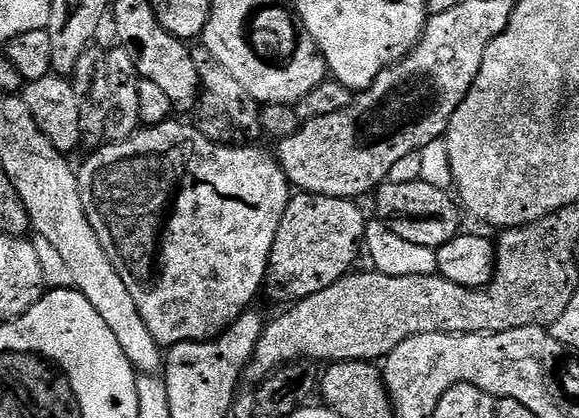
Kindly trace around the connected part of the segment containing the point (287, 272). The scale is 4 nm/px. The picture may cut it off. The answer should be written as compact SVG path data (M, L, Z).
M294 193L283 212L283 220L279 220L279 232L275 232L263 283L264 297L289 304L331 288L335 280L350 273L357 249L362 249L365 240L367 221L367 215L357 206L360 205L351 198Z

